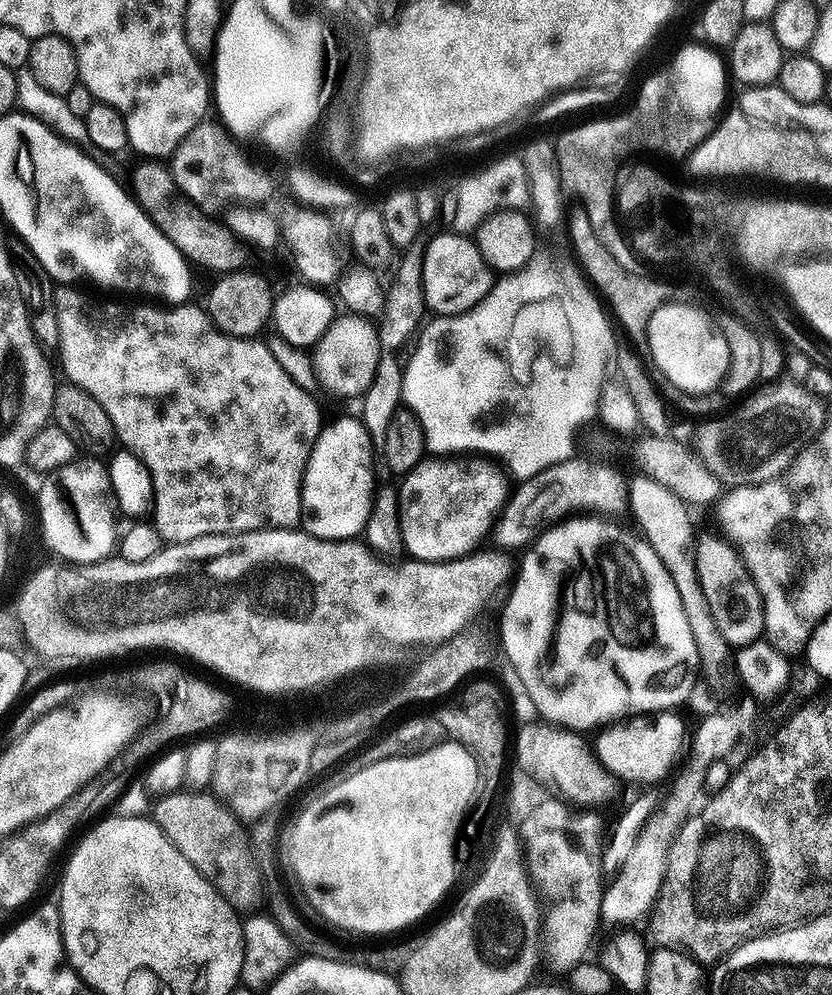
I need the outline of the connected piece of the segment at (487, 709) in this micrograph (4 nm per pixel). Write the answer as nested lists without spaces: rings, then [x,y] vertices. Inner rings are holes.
[[[476,680],[458,692],[448,700],[452,708],[441,703],[434,712],[438,722],[442,722],[445,737],[470,750],[472,763],[478,768],[506,768],[506,758],[510,756],[510,732],[508,736],[508,720],[504,717],[506,696],[501,685],[491,684],[488,680]]]

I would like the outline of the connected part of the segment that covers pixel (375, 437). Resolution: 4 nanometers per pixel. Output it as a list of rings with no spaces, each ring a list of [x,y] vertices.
[[[414,256],[406,257],[398,266],[396,274],[390,284],[386,286],[383,306],[376,327],[379,336],[380,358],[377,370],[372,378],[370,386],[362,395],[362,413],[360,419],[371,436],[372,447],[375,451],[383,451],[386,442],[386,429],[389,420],[393,417],[396,409],[401,405],[401,382],[403,380],[403,367],[401,361],[393,355],[404,342],[417,331],[421,323],[422,314],[425,315],[426,305],[424,302],[424,283],[422,282],[421,270],[422,258]]]

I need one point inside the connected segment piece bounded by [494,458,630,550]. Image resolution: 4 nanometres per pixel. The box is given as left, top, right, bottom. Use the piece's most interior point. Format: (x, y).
(574, 486)

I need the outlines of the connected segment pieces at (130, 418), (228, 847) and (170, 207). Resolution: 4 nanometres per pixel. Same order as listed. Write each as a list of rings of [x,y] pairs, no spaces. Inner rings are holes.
[[[60,286],[53,291],[53,307],[56,310],[57,326],[58,326],[58,350],[60,350],[60,364],[64,367],[67,383],[76,384],[82,390],[86,390],[86,394],[90,394],[90,398],[94,398],[94,402],[98,402],[98,406],[102,406],[102,410],[106,410],[106,414],[110,414],[110,422],[116,431],[116,439],[127,451],[132,452],[146,466],[146,470],[150,470],[150,478],[154,482],[154,498],[152,499],[151,519],[156,525],[161,541],[168,544],[181,544],[182,542],[190,542],[194,538],[202,538],[203,536],[217,536],[223,532],[255,532],[257,528],[296,528],[300,524],[300,511],[302,510],[302,482],[304,481],[304,471],[306,470],[306,462],[312,453],[314,442],[318,438],[322,427],[322,419],[320,420],[320,408],[316,405],[315,395],[311,391],[303,389],[290,378],[290,374],[286,374],[282,370],[282,366],[278,364],[277,359],[268,349],[267,343],[260,338],[249,338],[247,336],[231,336],[222,330],[218,330],[212,325],[212,319],[203,307],[200,308],[193,302],[185,302],[175,306],[156,306],[160,308],[143,308],[142,305],[136,304],[115,304],[112,300],[91,300],[84,292],[79,292],[76,286]]]
[[[179,790],[168,795],[161,795],[155,801],[154,807],[150,812],[151,819],[168,835],[168,841],[177,848],[182,855],[196,867],[203,876],[210,877],[216,889],[224,895],[226,902],[237,913],[252,914],[256,908],[265,903],[264,878],[260,870],[257,857],[250,843],[249,833],[245,825],[226,805],[217,800],[215,795],[207,791]]]
[[[140,162],[132,172],[132,184],[130,191],[139,202],[142,211],[151,218],[154,226],[174,242],[174,246],[197,269],[209,268],[212,274],[226,272],[239,272],[245,267],[248,260],[248,252],[240,237],[224,225],[219,219],[211,220],[205,209],[191,200],[178,194],[176,182],[171,171],[164,168],[160,162]]]

